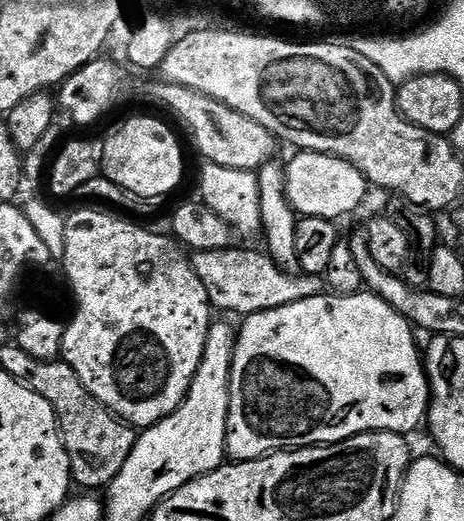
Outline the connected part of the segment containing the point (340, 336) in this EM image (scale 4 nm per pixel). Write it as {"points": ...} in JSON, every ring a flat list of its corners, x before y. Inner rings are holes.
{"points":[[324,293,281,309,253,313,242,323,235,340,227,418,227,455,232,460,244,463,276,451,340,443,366,431,392,431,407,437,426,420,431,389,421,347,415,344,416,332,381,297]]}

